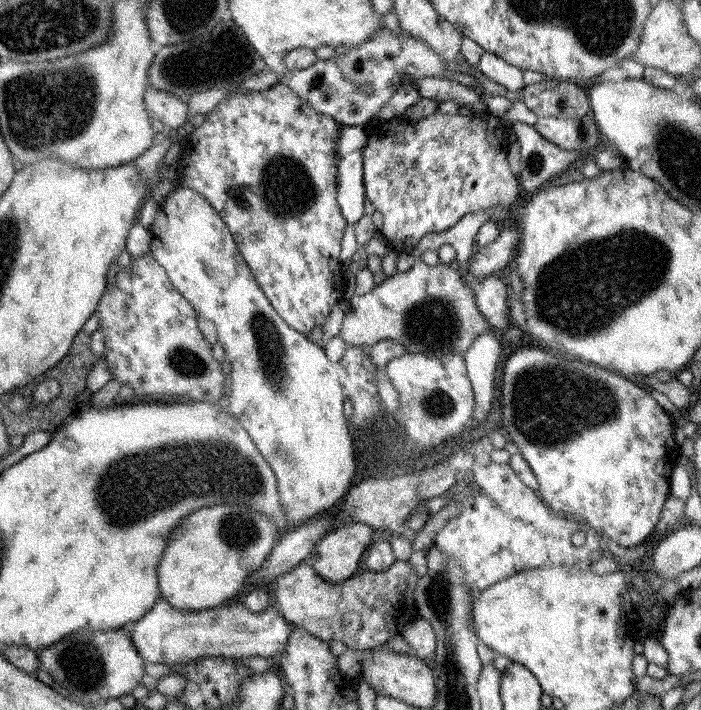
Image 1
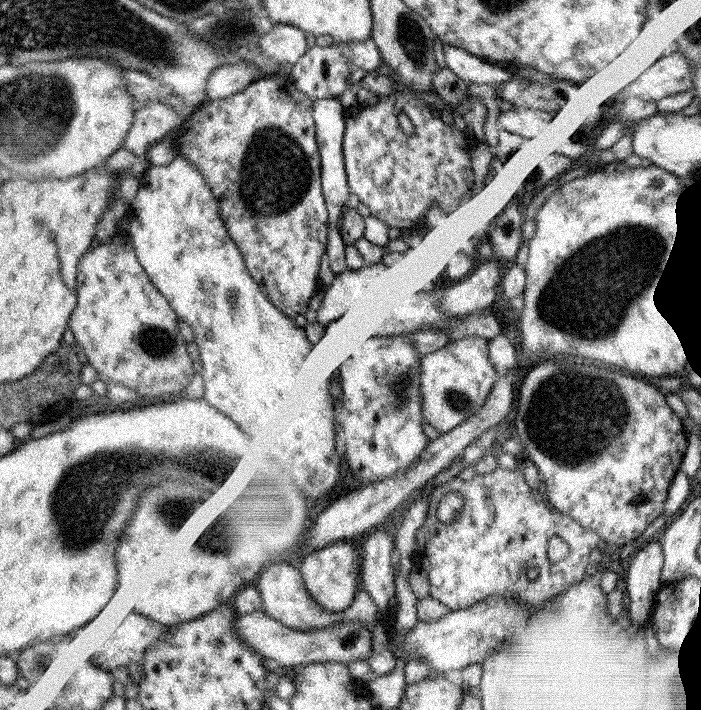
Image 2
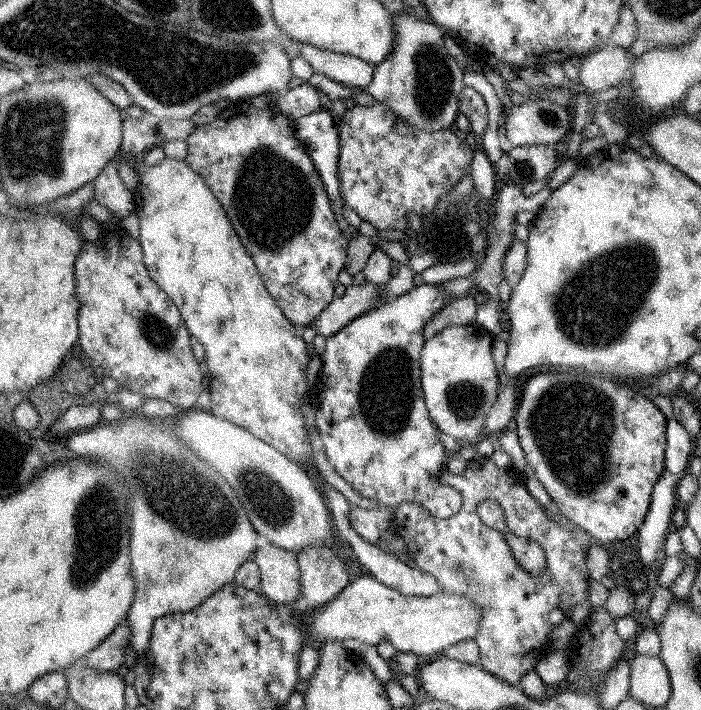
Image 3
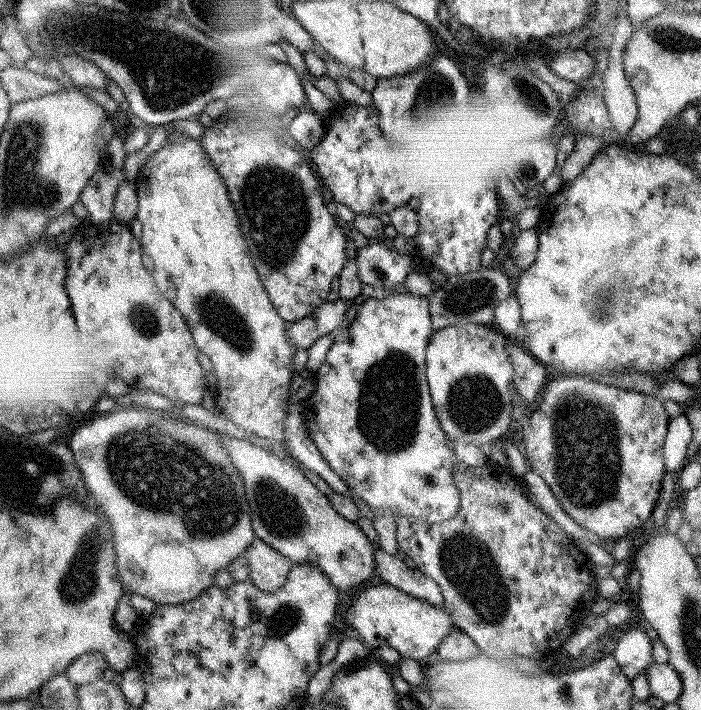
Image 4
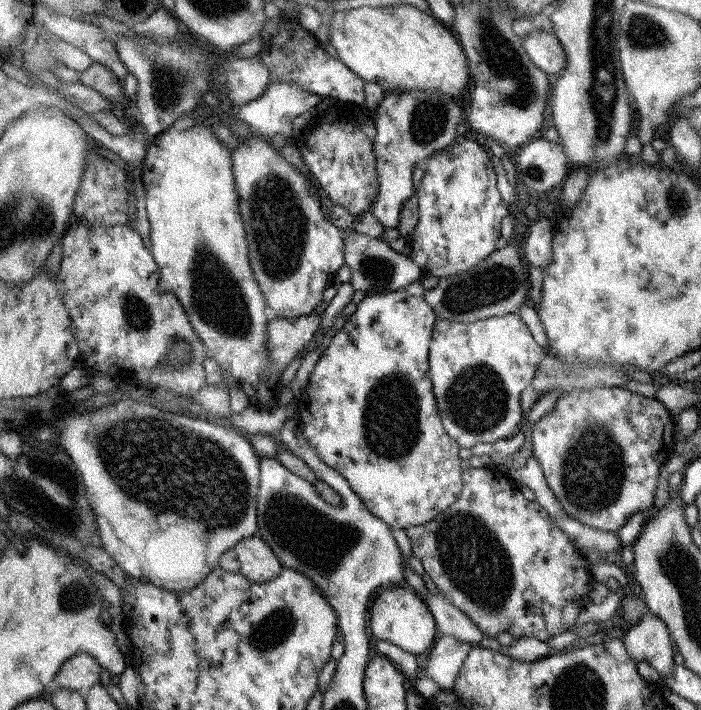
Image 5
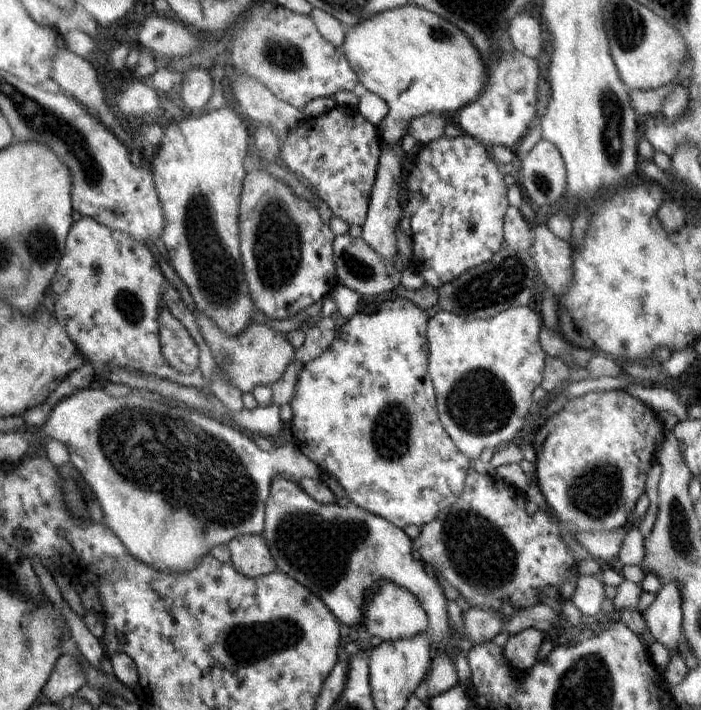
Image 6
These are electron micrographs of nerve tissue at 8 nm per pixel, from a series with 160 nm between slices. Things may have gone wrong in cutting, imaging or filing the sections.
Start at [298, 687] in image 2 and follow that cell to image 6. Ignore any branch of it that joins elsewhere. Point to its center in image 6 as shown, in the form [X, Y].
[396, 668]

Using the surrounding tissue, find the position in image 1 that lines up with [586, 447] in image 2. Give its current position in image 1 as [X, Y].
[579, 446]

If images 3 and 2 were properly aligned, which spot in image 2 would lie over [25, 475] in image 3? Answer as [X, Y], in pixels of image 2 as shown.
[1, 469]

